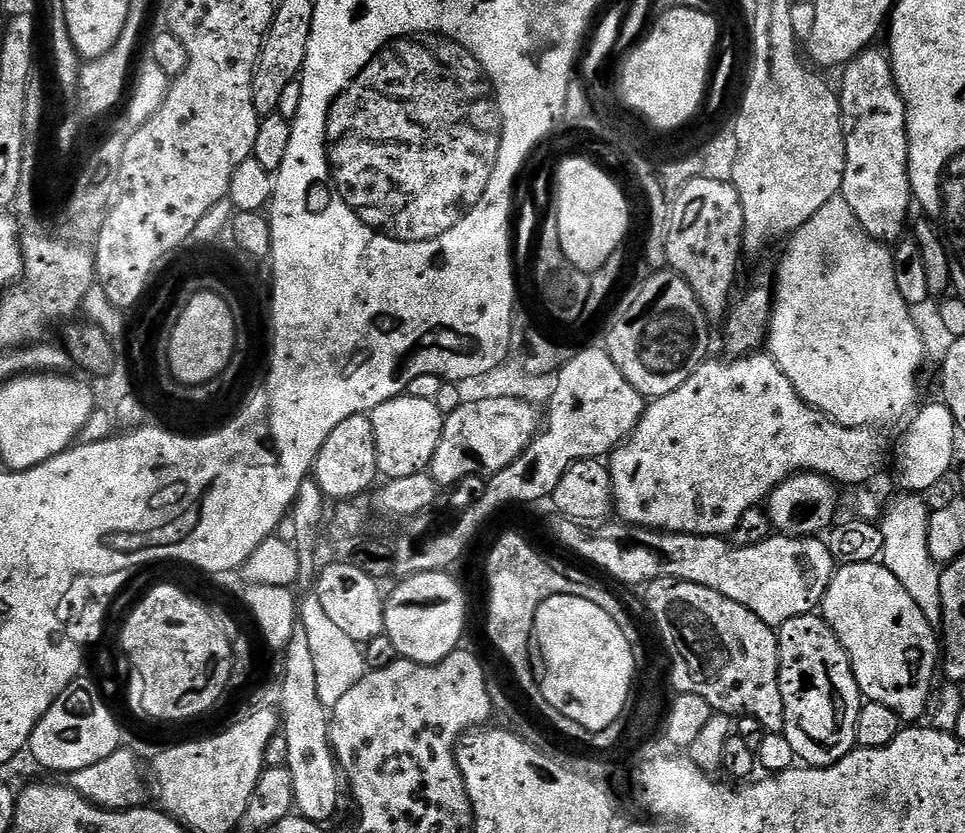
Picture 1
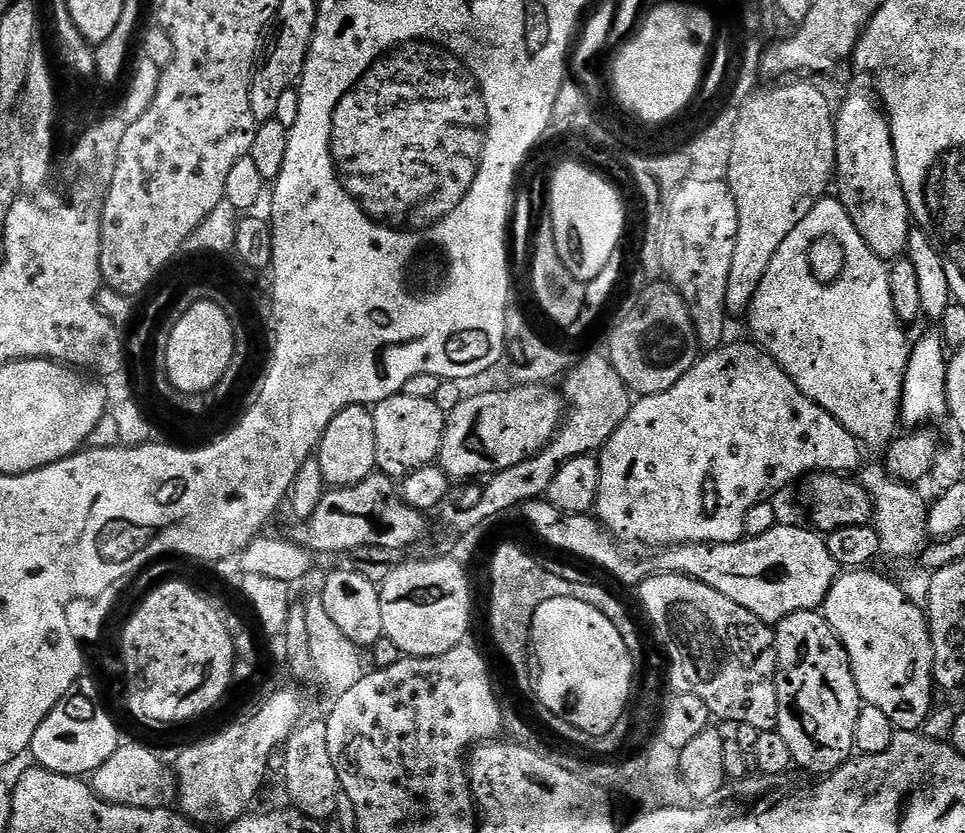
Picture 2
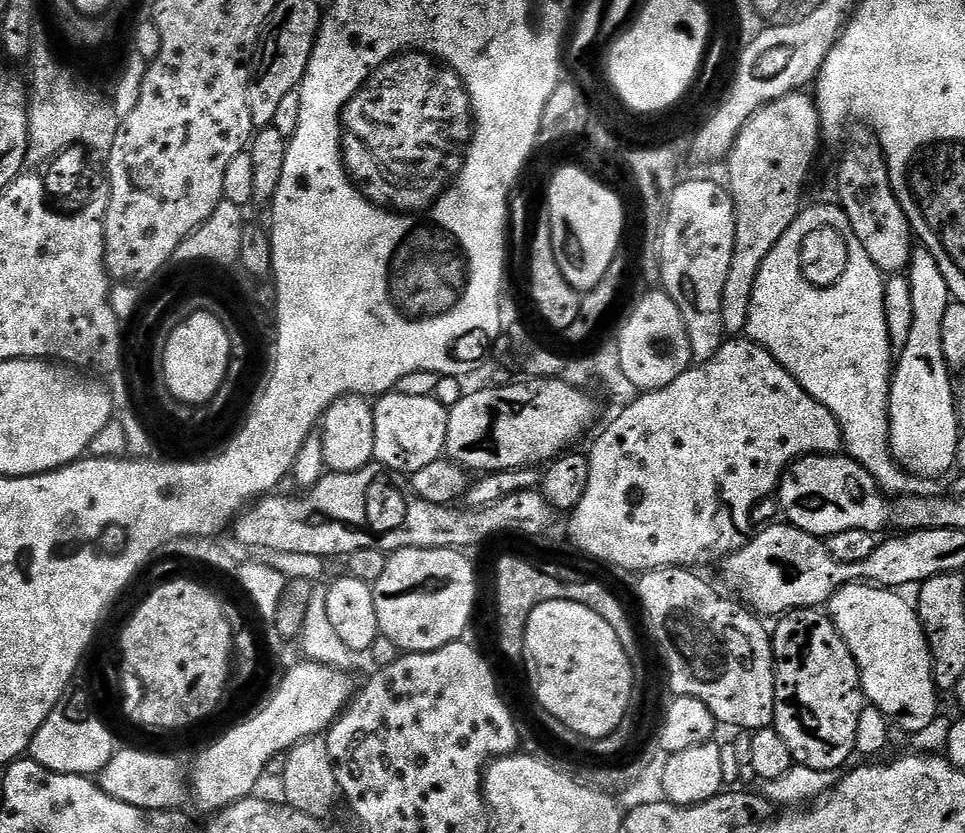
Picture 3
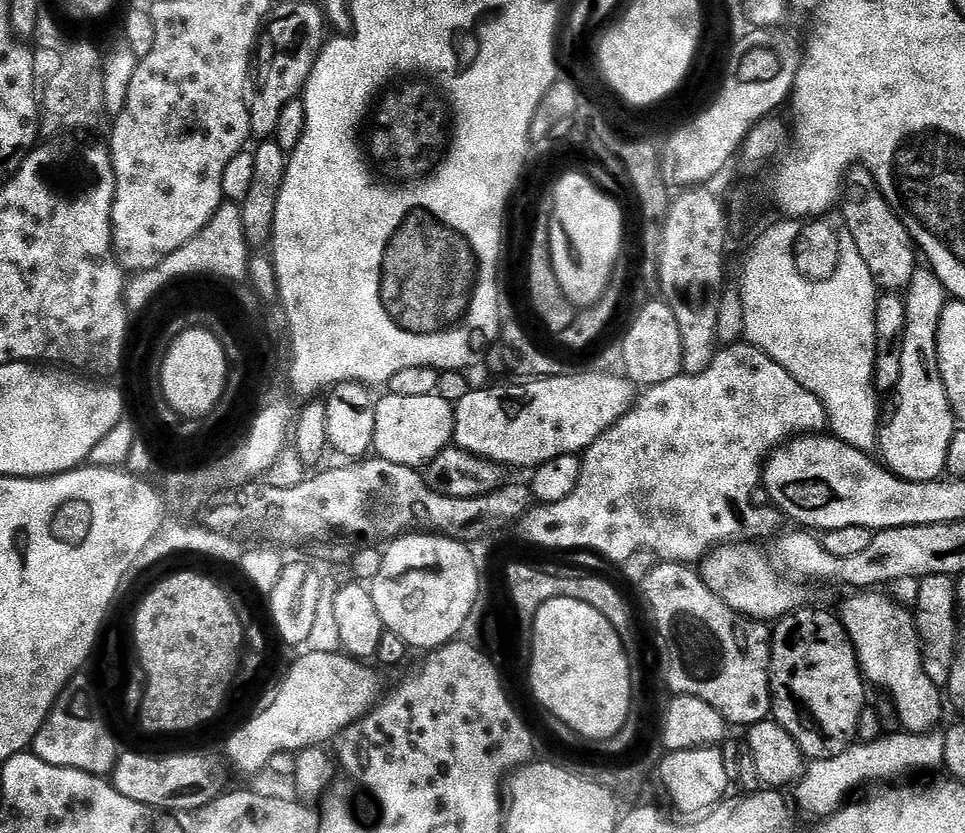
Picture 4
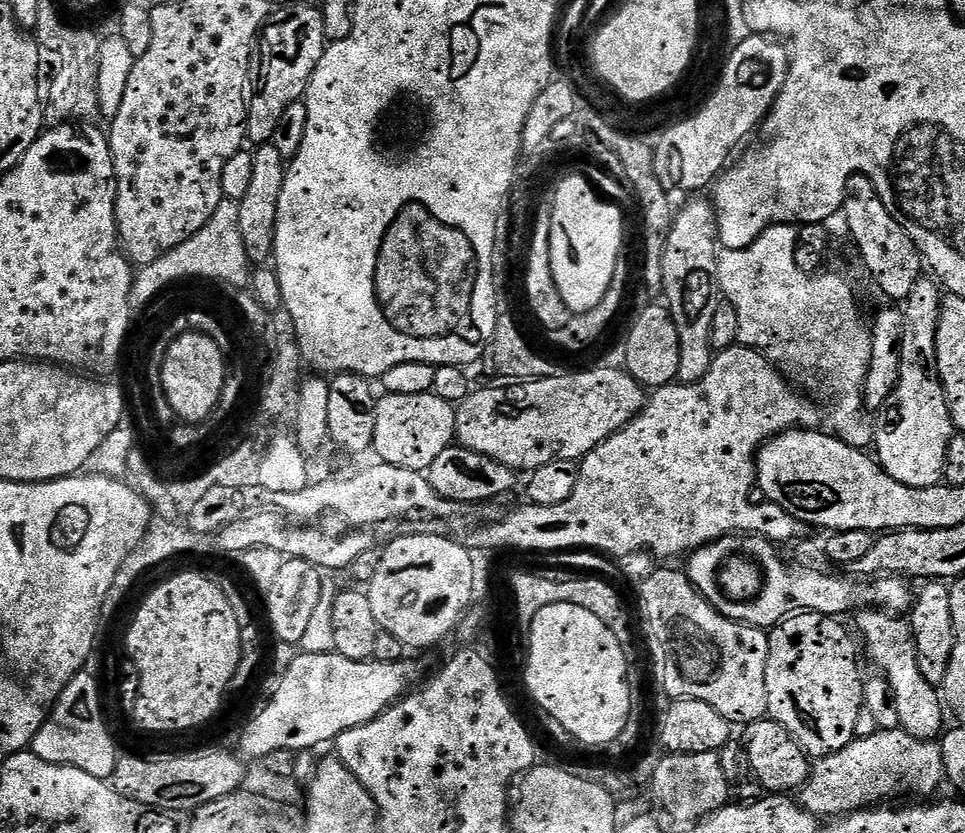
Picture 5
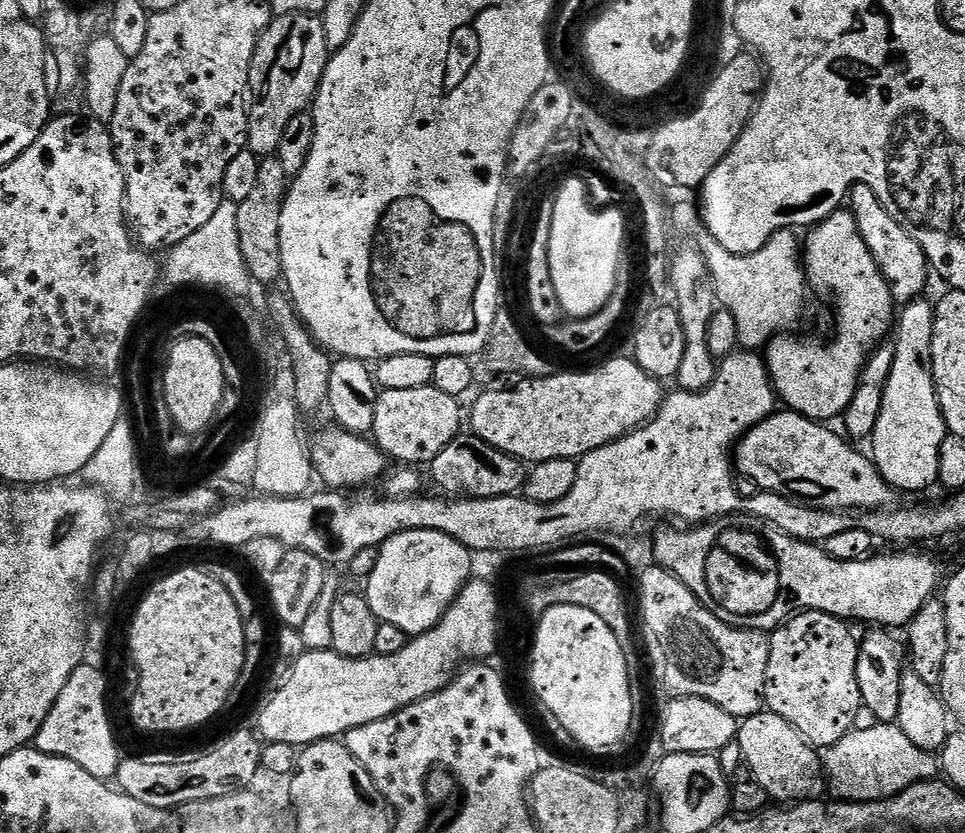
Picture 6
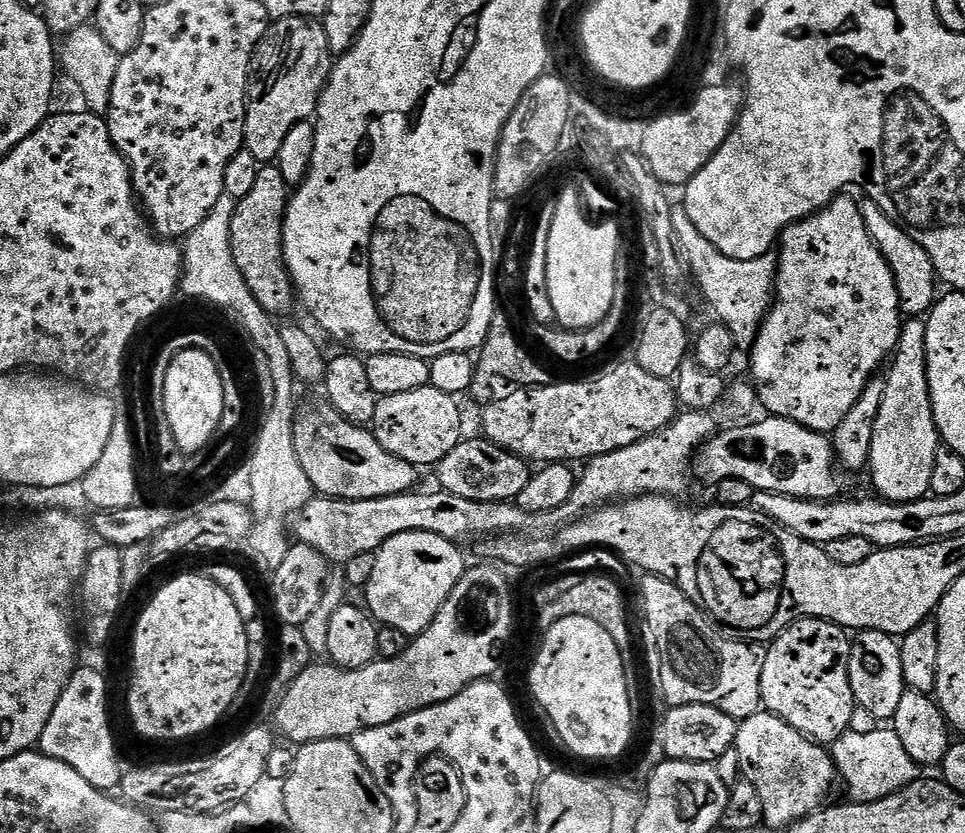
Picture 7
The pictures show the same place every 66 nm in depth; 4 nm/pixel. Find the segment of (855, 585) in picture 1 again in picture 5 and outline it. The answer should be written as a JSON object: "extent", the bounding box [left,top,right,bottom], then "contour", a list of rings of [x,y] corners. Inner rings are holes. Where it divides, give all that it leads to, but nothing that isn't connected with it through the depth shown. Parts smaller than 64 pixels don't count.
{"extent":[855,610,946,740],"contour":[[[860,610],[855,613],[856,628],[860,631],[859,639],[868,643],[868,656],[876,663],[877,673],[883,674],[892,688],[892,703],[898,706],[898,718],[900,719],[900,727],[905,732],[911,734],[919,740],[936,740],[937,737],[945,731],[944,712],[946,716],[946,708],[942,703],[941,693],[938,691],[937,685],[926,682],[926,678],[922,678],[922,670],[918,670],[918,654],[914,646],[914,638],[912,637],[912,625],[907,619],[901,618],[899,615],[883,610]]]}

